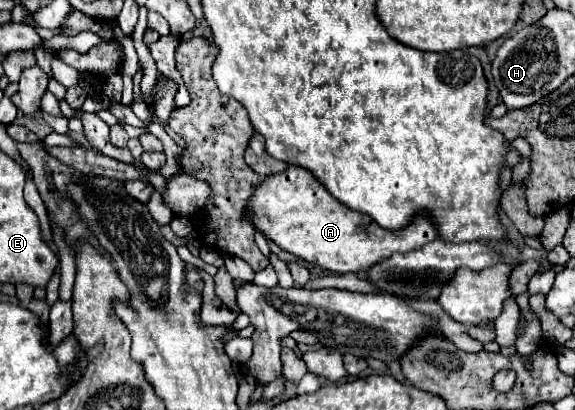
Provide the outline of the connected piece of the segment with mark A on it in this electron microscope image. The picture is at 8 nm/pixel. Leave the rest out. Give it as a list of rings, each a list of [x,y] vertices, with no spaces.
[[[290,165],[284,173],[266,177],[254,189],[244,213],[250,217],[254,229],[274,241],[280,249],[340,275],[368,271],[370,265],[392,253],[408,253],[438,239],[438,231],[428,217],[416,217],[400,231],[382,229],[368,215],[344,207],[310,171],[296,165]]]

